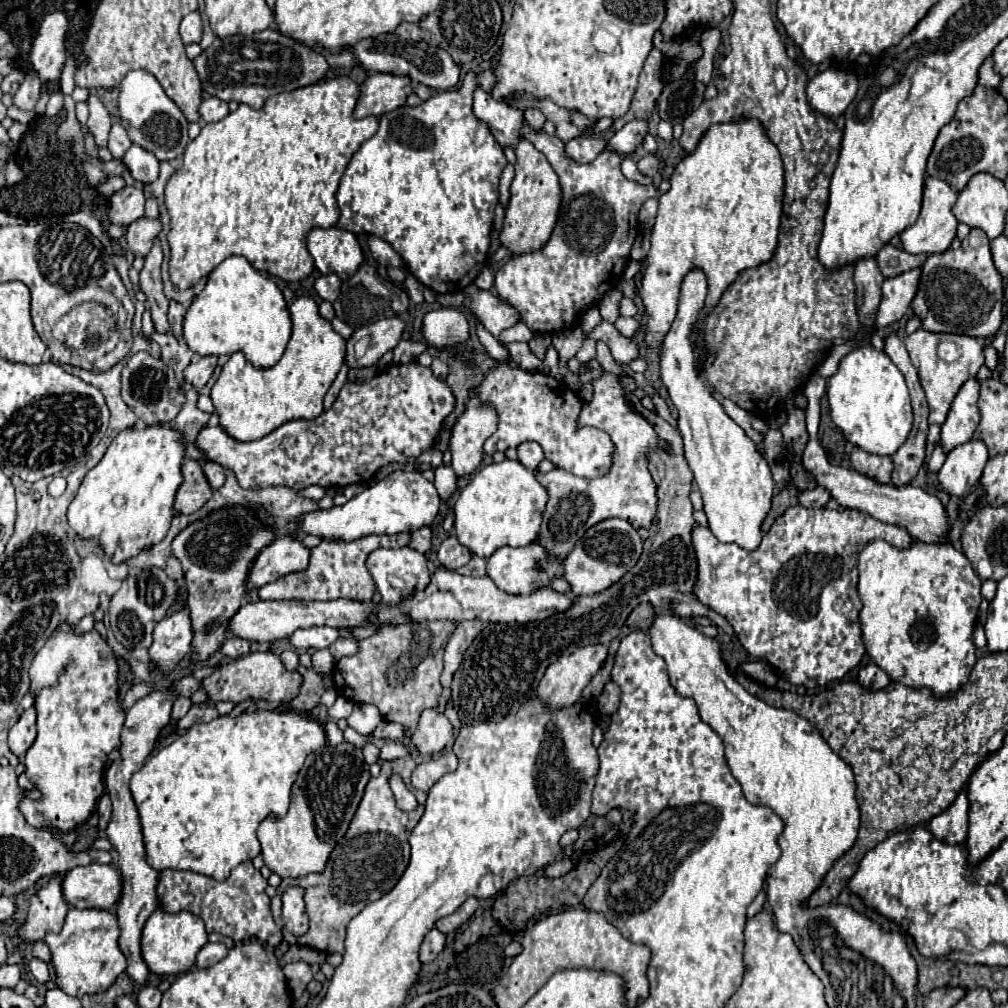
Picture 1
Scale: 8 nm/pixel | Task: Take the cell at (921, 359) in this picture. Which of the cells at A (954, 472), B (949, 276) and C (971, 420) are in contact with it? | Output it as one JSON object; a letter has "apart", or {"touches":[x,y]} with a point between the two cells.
{"A":"apart","B":{"touches":[952,333]},"C":{"touches":[954,398]}}

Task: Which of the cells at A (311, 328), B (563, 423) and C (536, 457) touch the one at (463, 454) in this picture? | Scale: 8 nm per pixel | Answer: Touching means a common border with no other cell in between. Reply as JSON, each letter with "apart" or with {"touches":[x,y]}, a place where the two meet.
{"A":"apart","B":{"touches":[496,421]},"C":"apart"}

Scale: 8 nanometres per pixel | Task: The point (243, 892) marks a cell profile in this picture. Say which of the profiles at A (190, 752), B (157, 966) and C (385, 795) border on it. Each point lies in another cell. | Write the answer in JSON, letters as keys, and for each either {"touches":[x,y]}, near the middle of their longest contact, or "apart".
{"A":{"touches":[206,874]},"B":{"touches":[190,912]},"C":{"touches":[273,915]}}

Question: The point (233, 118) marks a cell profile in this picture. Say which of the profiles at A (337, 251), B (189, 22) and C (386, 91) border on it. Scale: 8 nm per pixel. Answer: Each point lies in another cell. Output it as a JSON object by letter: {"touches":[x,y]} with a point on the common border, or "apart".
{"A":{"touches":[306,241]},"B":"apart","C":{"touches":[356,105]}}

